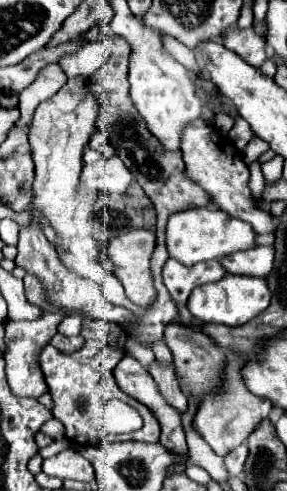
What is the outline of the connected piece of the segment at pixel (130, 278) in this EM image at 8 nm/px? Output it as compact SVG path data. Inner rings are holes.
M135 229L133 232L115 236L107 244L107 254L111 256L111 260L115 264L115 276L125 286L127 298L131 302L143 306L143 308L149 308L157 298L157 290L153 286L153 276L151 276L151 254L153 254L153 250L155 250L155 232L147 229Z

